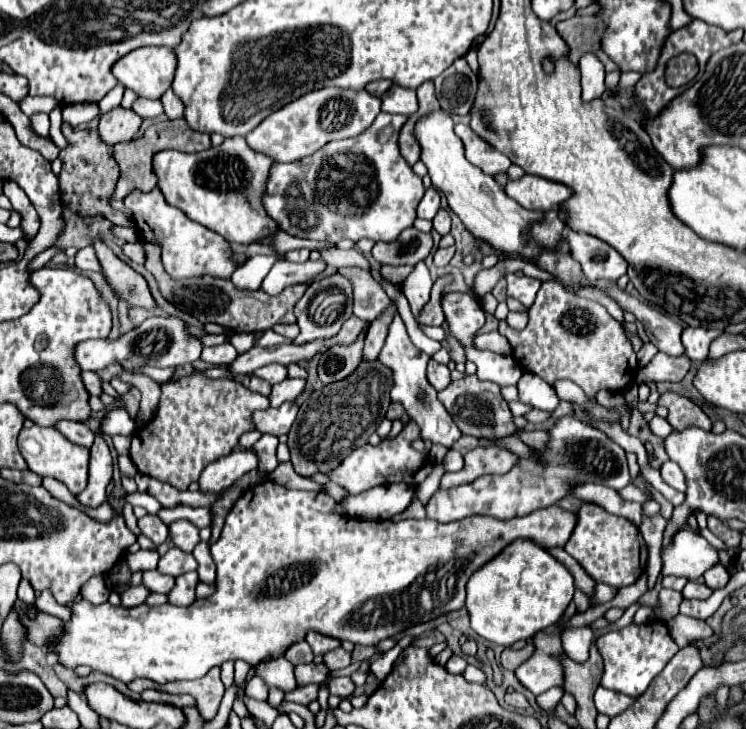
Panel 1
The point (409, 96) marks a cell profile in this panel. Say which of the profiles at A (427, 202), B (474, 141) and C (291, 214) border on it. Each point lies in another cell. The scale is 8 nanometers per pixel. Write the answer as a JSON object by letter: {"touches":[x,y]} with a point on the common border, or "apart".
{"A":"apart","B":"apart","C":{"touches":[394,113]}}

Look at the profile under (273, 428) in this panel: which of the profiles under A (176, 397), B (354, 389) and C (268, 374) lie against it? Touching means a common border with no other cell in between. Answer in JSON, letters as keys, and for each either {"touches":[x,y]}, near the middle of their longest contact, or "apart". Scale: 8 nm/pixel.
{"A":{"touches":[251,415]},"B":{"touches":[293,421]},"C":"apart"}

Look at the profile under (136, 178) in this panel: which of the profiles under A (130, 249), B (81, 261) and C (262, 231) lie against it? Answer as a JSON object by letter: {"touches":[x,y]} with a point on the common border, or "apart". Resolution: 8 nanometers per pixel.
{"A":"apart","B":"apart","C":{"touches":[178,151]}}

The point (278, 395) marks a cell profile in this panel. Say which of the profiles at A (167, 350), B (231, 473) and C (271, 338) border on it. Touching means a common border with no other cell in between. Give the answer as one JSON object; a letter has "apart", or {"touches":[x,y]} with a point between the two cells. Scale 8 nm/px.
{"A":"apart","B":"apart","C":"apart"}

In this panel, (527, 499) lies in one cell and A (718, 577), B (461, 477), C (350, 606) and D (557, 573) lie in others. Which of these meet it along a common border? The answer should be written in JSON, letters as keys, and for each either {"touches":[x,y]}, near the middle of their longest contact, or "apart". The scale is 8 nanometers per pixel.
{"A":"apart","B":{"touches":[478,477]},"C":{"touches":[488,515]},"D":"apart"}

